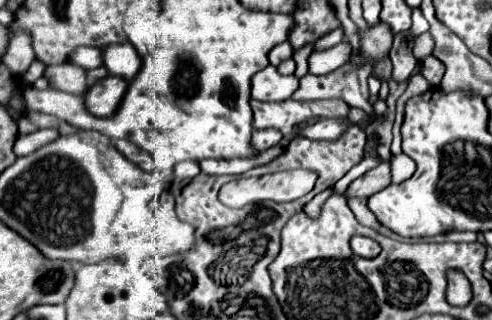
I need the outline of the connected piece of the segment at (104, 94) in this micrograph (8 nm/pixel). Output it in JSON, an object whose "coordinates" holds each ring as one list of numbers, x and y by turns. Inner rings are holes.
{"coordinates":[[107,76,85,92,85,106,99,118,109,118,117,112,129,82,119,76]]}

